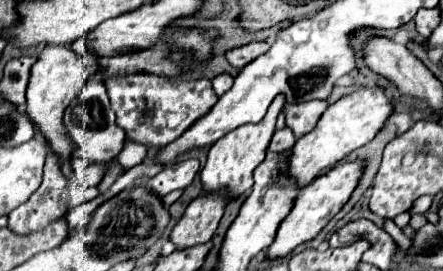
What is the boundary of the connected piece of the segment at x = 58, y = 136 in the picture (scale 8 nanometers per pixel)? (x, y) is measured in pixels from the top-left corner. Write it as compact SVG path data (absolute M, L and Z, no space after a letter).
M49 45L43 49L41 57L31 69L31 79L26 90L25 111L49 149L57 153L61 161L61 173L65 177L71 177L73 167L71 167L71 155L73 155L73 143L65 135L65 125L63 125L63 111L67 109L69 101L73 101L81 89L85 87L85 79L91 77L97 71L97 55L79 55L71 51L69 45Z

